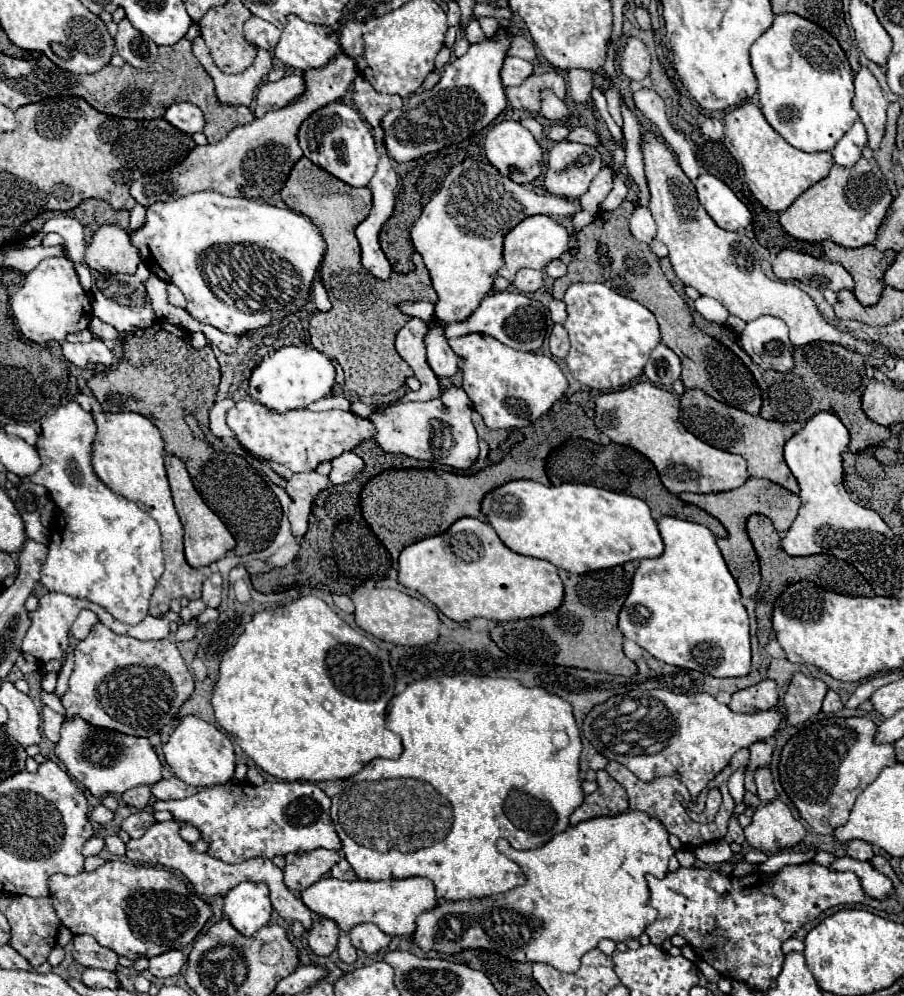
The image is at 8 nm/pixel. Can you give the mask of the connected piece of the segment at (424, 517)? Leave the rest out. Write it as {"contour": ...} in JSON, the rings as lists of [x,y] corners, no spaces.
{"contour":[[[556,402],[544,416],[540,416],[536,422],[532,422],[530,426],[526,426],[520,430],[522,434],[526,434],[526,440],[522,442],[522,444],[518,444],[514,446],[514,448],[506,455],[506,458],[500,462],[500,464],[494,464],[494,466],[490,466],[490,468],[486,468],[486,470],[482,470],[482,472],[478,472],[478,474],[474,474],[474,476],[462,476],[462,474],[452,474],[452,472],[444,472],[444,470],[390,470],[390,472],[384,472],[384,474],[380,474],[380,476],[374,476],[370,482],[368,482],[368,486],[364,486],[364,490],[362,490],[362,494],[360,494],[360,498],[362,498],[362,514],[364,514],[364,520],[368,522],[368,526],[374,530],[374,534],[378,536],[378,540],[388,548],[388,552],[392,554],[392,562],[396,562],[398,560],[398,556],[400,556],[400,552],[410,544],[410,542],[418,542],[418,540],[424,540],[424,538],[430,538],[430,536],[436,536],[436,534],[442,534],[442,532],[446,532],[458,518],[464,518],[464,516],[472,516],[472,518],[478,518],[478,520],[486,520],[486,516],[480,512],[480,504],[482,504],[482,498],[490,492],[490,490],[494,490],[494,488],[498,488],[498,486],[502,486],[502,484],[506,484],[506,482],[510,482],[510,480],[520,480],[520,478],[528,478],[528,480],[534,480],[534,482],[540,482],[540,484],[550,484],[550,480],[548,480],[548,476],[546,476],[546,461],[549,454],[556,448],[560,446],[562,442],[566,442],[570,440],[570,438],[586,438],[586,440],[592,440],[592,442],[599,444],[600,436],[599,431],[596,426],[594,426],[594,422],[584,414],[584,410],[580,408],[580,404],[572,404],[572,402]]]}

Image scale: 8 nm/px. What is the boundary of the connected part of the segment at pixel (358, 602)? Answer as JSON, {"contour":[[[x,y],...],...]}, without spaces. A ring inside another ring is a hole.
{"contour":[[[360,586],[352,592],[352,602],[356,606],[356,612],[354,612],[356,624],[364,632],[380,640],[386,640],[398,646],[424,646],[438,640],[438,628],[440,628],[438,610],[400,590],[390,590],[390,588],[368,590]]]}

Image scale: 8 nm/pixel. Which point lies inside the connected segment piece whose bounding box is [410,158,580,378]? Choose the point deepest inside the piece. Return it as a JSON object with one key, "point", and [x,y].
{"point":[460,232]}

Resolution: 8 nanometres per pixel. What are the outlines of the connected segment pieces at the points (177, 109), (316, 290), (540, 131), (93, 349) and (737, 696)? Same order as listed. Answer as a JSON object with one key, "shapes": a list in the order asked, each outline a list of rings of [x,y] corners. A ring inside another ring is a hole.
{"shapes":[[[[178,102],[178,104],[172,104],[164,118],[176,126],[178,130],[184,130],[186,134],[196,134],[196,132],[202,132],[204,128],[204,114],[198,106],[190,104],[190,102]]],[[[320,278],[314,280],[312,294],[314,294],[314,304],[316,304],[316,308],[318,308],[320,312],[327,312],[331,309],[332,304],[330,304],[330,300],[328,300],[328,292],[326,292],[326,288],[322,286],[322,280],[320,280]]],[[[534,118],[522,120],[522,126],[524,126],[524,128],[528,128],[528,130],[532,132],[532,136],[534,136],[538,142],[542,142],[542,140],[544,140],[544,128],[542,128],[542,124],[540,124],[540,122],[536,122]]],[[[94,338],[88,344],[70,344],[66,340],[60,342],[62,346],[62,356],[72,362],[74,366],[90,366],[90,364],[112,364],[114,356],[108,350],[108,346],[100,340]]],[[[762,680],[750,688],[738,690],[732,694],[732,702],[728,708],[736,714],[752,714],[776,708],[778,704],[778,688],[774,680]]]]}

